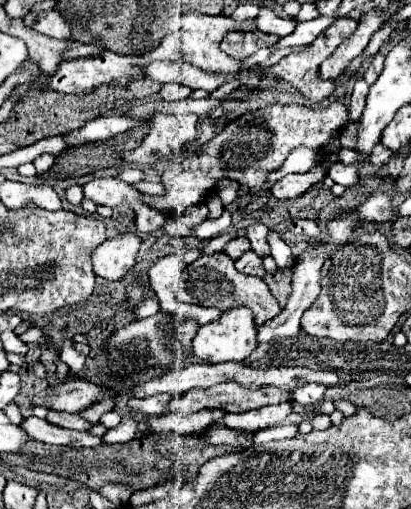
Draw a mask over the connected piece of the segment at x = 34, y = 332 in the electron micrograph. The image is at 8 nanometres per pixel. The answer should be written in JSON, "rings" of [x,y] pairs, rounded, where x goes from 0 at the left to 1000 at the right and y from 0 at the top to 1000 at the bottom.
{"rings":[[[71,642],[61,654],[46,658],[61,674],[90,674],[90,678],[114,678],[114,662],[100,654],[95,642]]]}

